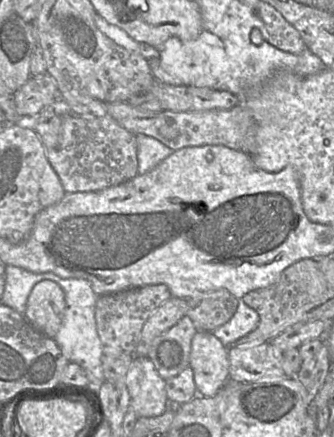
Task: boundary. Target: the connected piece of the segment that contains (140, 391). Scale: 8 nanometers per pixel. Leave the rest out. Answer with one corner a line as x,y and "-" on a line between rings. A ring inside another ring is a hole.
135,356
126,375
131,407
139,417
155,417
170,406
166,393
166,380
156,371
147,357

